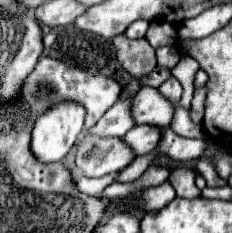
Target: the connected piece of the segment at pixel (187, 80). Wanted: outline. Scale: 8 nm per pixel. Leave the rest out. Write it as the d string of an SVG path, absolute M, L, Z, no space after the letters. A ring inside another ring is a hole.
M183 56L171 74L182 84L183 94L180 101L182 107L190 108L194 95L194 78L200 69L199 64L190 56Z

